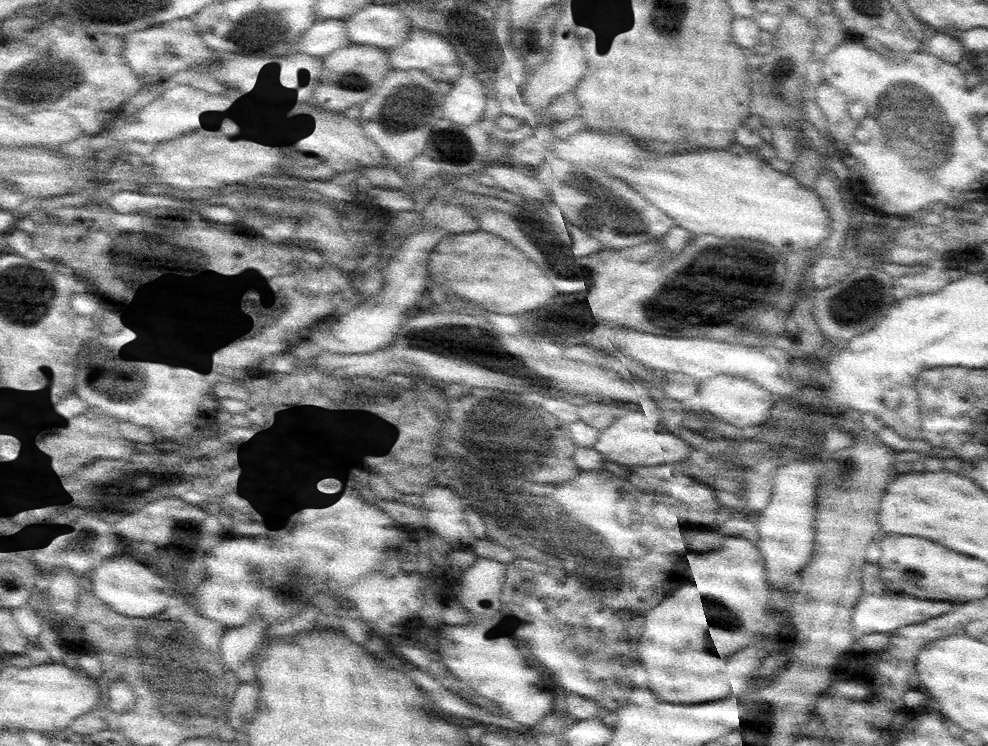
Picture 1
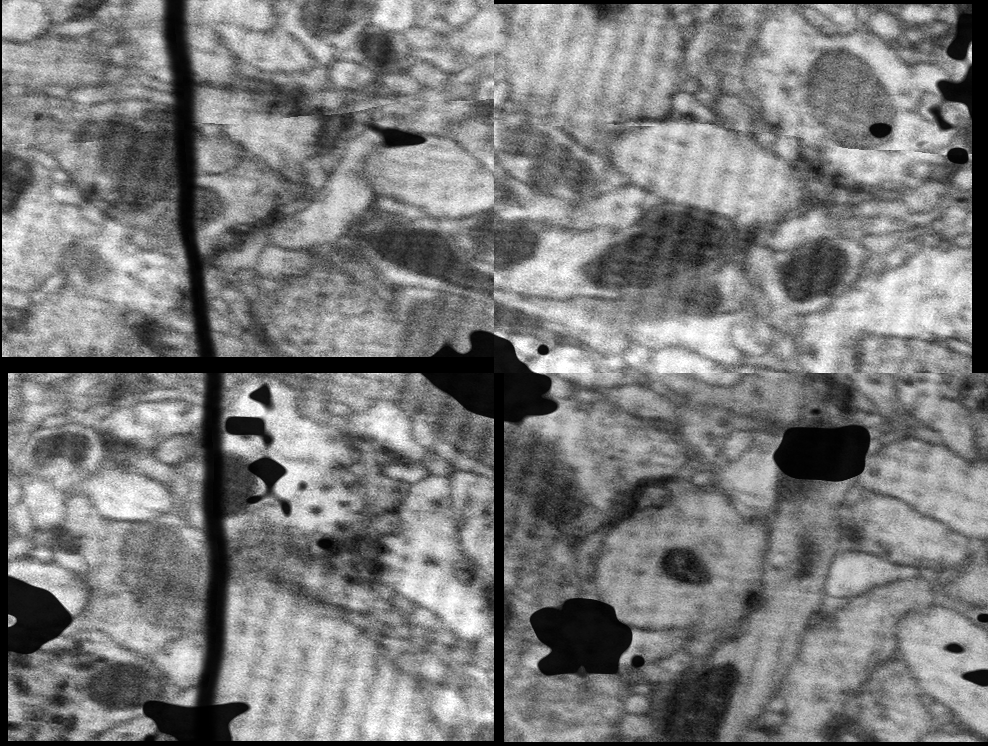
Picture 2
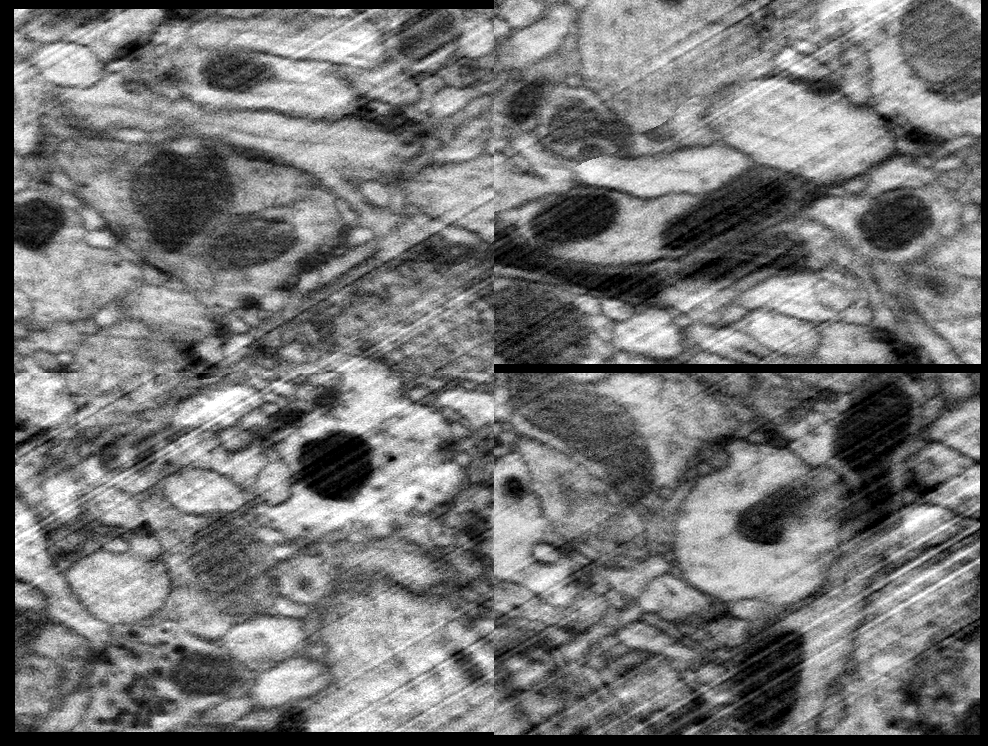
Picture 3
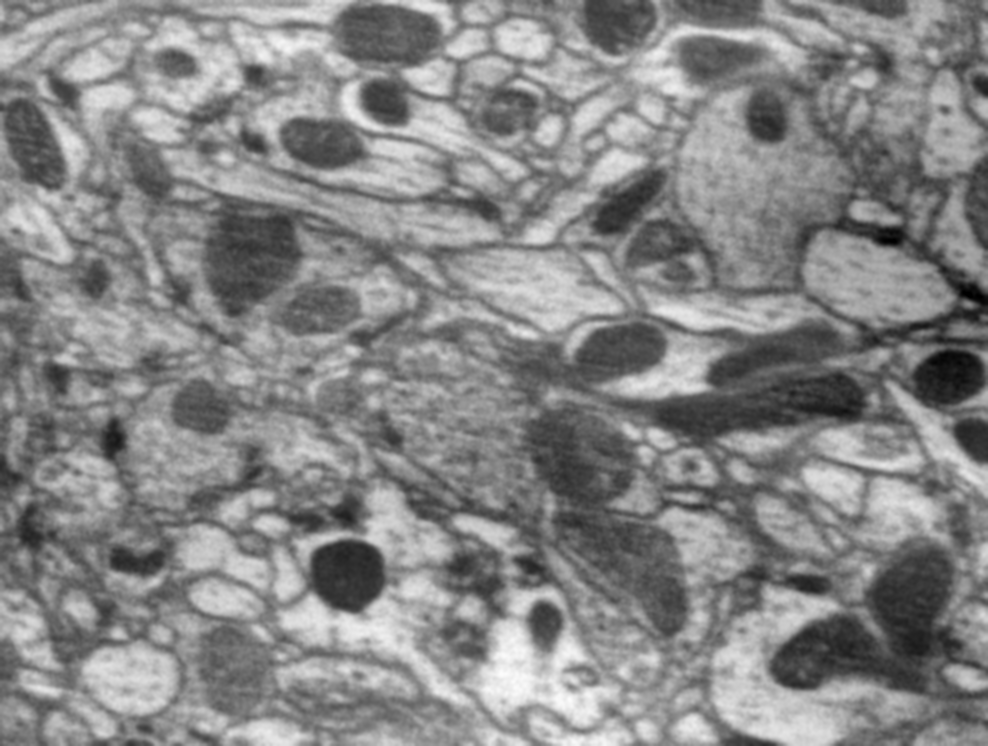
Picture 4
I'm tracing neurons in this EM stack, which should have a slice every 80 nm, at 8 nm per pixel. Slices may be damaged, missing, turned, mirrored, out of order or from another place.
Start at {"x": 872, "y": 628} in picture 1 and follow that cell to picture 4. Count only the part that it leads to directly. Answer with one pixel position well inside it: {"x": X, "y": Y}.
{"x": 968, "y": 679}

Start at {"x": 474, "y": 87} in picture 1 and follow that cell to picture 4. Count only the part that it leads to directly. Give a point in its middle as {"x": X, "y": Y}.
{"x": 549, "y": 134}

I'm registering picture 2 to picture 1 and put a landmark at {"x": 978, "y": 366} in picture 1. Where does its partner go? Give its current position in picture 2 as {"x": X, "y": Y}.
{"x": 931, "y": 340}

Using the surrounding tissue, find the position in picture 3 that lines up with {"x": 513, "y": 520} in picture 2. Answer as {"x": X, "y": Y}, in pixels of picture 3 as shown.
{"x": 586, "y": 492}

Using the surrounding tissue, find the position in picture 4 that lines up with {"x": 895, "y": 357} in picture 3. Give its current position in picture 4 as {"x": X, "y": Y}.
{"x": 936, "y": 511}

